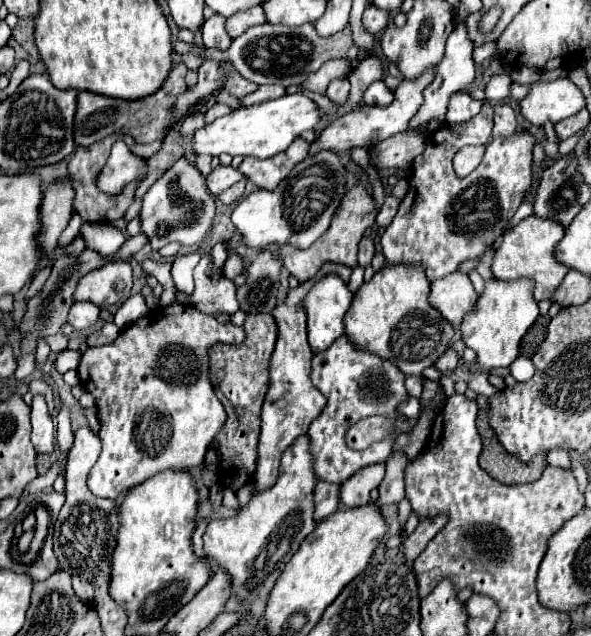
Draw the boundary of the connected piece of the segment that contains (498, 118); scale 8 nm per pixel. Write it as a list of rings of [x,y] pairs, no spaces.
[[[506,103],[494,105],[494,135],[508,137],[518,131],[518,121],[514,115],[514,109]]]

